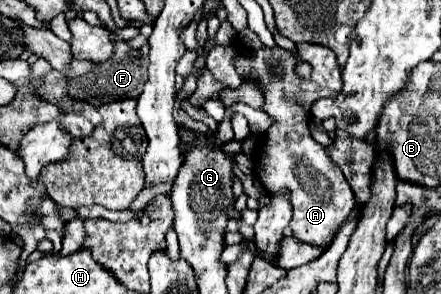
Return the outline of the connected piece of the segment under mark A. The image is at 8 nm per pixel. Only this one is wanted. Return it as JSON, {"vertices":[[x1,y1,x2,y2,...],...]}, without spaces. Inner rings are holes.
{"vertices":[[239,43,235,47,239,49,239,57,235,61,239,75,253,77,261,83,265,93,263,111,275,119,275,125,271,125,265,133,265,145,255,149,255,175,263,183,267,193,273,193,281,187,291,191,293,219,289,227,293,235,303,243,313,243,315,247,325,249,355,209,353,191,341,175,341,169,329,159,325,147,311,137,307,127,311,121,311,103,321,97,335,97,341,91,341,69,337,57,323,45,297,45,299,57,303,61,309,61,313,67,309,79,299,79,295,75,295,59,289,51,281,47,251,51,241,47],[273,63,277,65,277,73,271,71]]}

